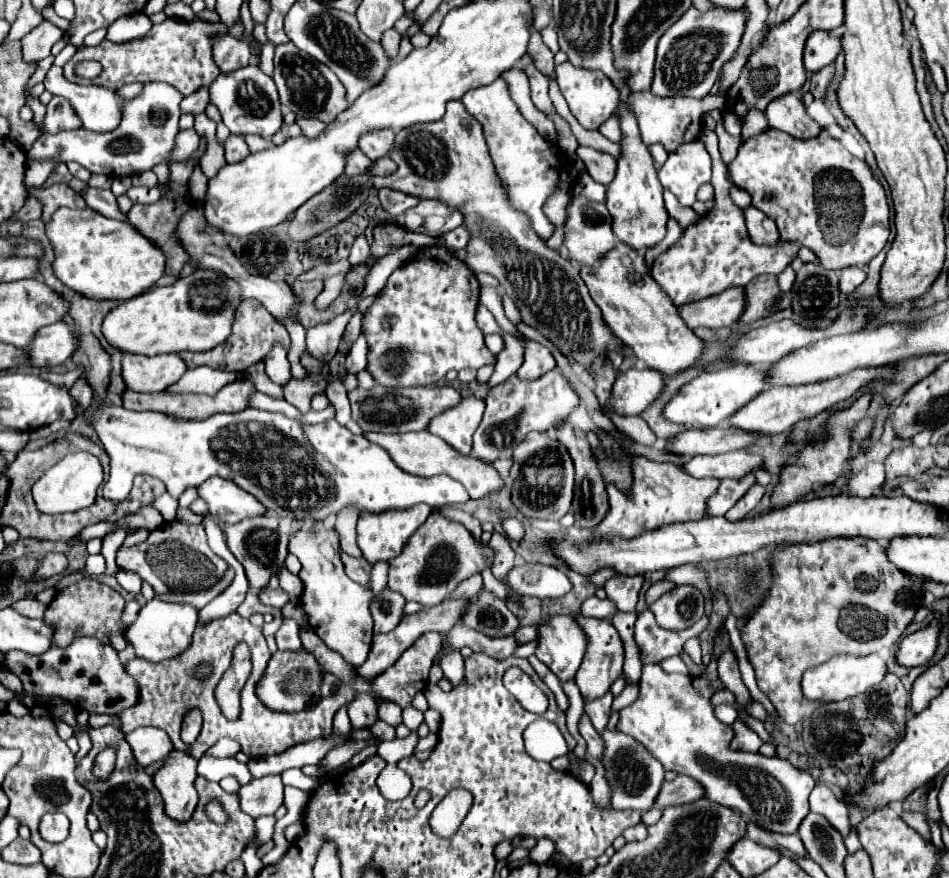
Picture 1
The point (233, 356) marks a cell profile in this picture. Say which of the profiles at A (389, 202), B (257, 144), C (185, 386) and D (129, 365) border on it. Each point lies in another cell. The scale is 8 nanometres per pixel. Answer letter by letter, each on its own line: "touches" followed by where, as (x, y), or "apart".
A: apart
B: apart
C: touches (215, 368)
D: touches (184, 360)

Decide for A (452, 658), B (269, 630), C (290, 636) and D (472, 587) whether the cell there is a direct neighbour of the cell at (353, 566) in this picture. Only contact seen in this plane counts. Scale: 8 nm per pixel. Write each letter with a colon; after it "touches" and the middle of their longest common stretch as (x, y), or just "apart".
A: apart
B: apart
C: apart
D: apart

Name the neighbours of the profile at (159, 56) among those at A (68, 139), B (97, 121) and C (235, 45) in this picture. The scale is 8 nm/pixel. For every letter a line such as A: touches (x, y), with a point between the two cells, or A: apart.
A: touches (168, 84)
B: touches (87, 84)
C: touches (213, 51)

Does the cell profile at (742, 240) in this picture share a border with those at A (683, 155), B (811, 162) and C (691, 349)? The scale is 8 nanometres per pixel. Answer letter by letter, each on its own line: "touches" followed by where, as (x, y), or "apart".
A: touches (710, 157)
B: touches (729, 176)
C: touches (661, 288)

